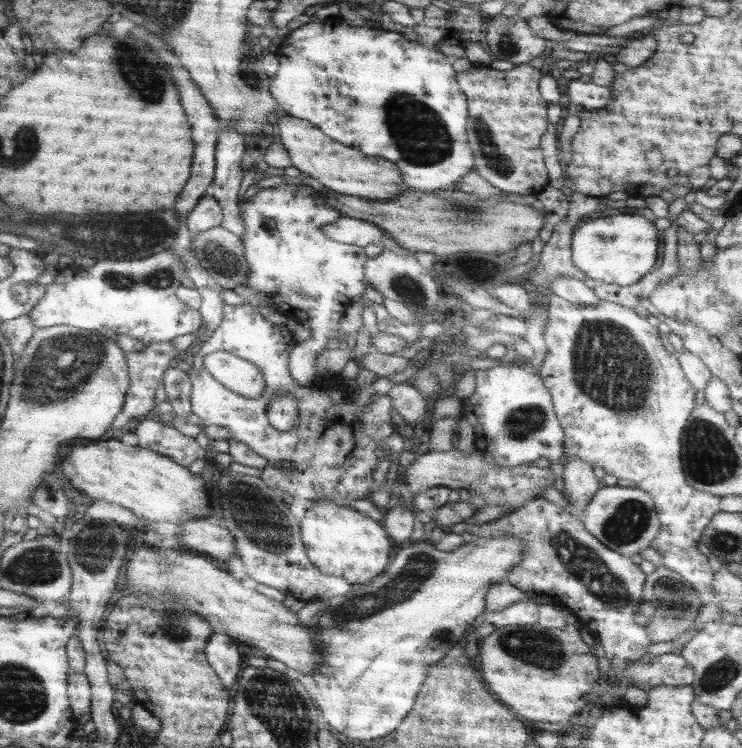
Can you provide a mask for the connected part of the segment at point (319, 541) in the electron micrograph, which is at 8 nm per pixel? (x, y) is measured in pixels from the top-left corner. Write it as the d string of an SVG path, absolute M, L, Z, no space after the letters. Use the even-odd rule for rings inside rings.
M317 499L299 521L300 539L313 566L325 575L343 577L351 585L364 585L383 572L393 542L381 522L329 499Z

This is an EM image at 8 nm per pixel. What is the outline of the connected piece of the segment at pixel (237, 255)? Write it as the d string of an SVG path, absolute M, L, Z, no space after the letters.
M217 226L192 236L190 247L193 256L221 289L245 286L249 267L243 258L240 238Z

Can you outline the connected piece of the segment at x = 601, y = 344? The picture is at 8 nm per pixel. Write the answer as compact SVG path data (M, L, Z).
M554 294L546 295L546 300L547 322L545 322L545 328L543 329L545 358L543 358L541 366L539 366L538 375L541 377L541 382L545 385L547 391L549 391L553 412L557 417L557 421L559 421L559 425L561 425L561 429L563 429L563 457L566 459L569 459L569 457L577 457L589 464L591 468L595 466L602 468L605 474L615 476L616 480L628 480L632 486L642 490L647 496L651 497L653 508L655 509L655 513L657 513L657 521L659 521L659 532L657 532L657 536L651 540L649 546L656 549L661 555L661 565L665 566L667 570L679 575L687 585L697 592L701 604L707 604L709 600L713 600L713 602L719 600L719 598L713 596L713 592L711 592L711 588L709 588L709 583L711 583L711 579L713 578L713 572L707 563L707 557L700 551L697 551L696 548L699 545L699 534L701 534L701 530L703 530L707 522L711 520L711 516L719 512L719 497L689 487L689 484L685 481L685 476L683 476L680 460L680 435L683 425L686 423L687 417L694 407L693 399L695 390L691 388L689 382L687 382L683 376L677 360L677 354L665 349L662 345L662 336L656 327L647 323L645 317L640 317L633 310L599 300L598 304L593 307L575 306Z

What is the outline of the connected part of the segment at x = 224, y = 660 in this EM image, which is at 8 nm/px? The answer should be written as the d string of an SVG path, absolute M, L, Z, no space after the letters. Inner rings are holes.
M213 634L213 638L205 644L205 658L219 676L221 684L231 690L239 672L239 654L235 642L225 634Z

